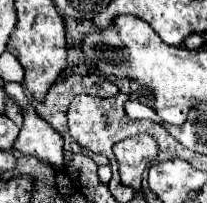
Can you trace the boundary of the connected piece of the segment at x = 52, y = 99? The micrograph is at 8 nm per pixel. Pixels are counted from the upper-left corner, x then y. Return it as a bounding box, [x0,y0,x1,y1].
[30,75,118,165]

